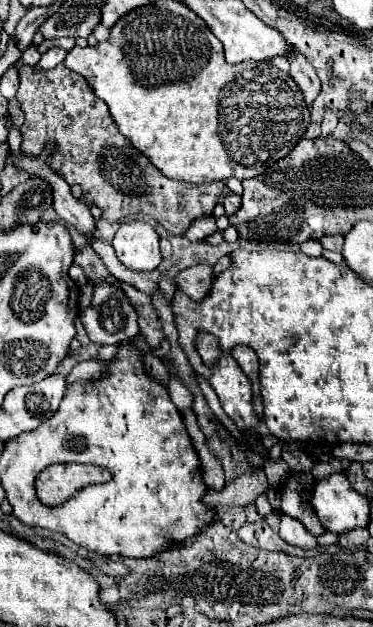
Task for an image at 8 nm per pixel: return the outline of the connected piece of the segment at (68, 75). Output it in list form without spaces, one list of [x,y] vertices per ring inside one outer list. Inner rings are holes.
[[[20,64],[20,88],[18,88],[18,92],[16,92],[16,100],[20,102],[22,112],[24,112],[24,116],[26,116],[26,120],[24,120],[24,124],[22,124],[22,128],[20,128],[20,130],[22,130],[22,138],[24,138],[24,140],[22,140],[22,148],[20,148],[22,154],[26,154],[26,156],[40,156],[42,150],[44,150],[44,146],[46,146],[46,142],[48,142],[48,140],[56,140],[56,142],[58,142],[58,150],[56,150],[52,156],[46,158],[48,166],[50,166],[58,176],[62,176],[70,186],[72,186],[72,184],[78,184],[78,186],[82,188],[84,200],[88,200],[90,204],[98,206],[98,208],[102,210],[102,218],[106,218],[108,222],[120,222],[120,220],[124,220],[124,218],[128,218],[128,216],[152,218],[152,220],[156,220],[158,224],[162,224],[170,234],[184,236],[184,232],[190,228],[190,224],[192,224],[196,218],[200,218],[200,216],[210,216],[210,214],[212,214],[212,210],[214,210],[218,198],[220,198],[220,196],[224,194],[224,190],[226,190],[226,180],[208,182],[208,184],[188,184],[188,182],[180,182],[180,180],[168,180],[164,174],[160,174],[160,170],[156,170],[156,166],[152,166],[152,162],[148,162],[148,158],[144,158],[144,154],[140,154],[140,152],[132,146],[132,142],[130,142],[126,136],[120,134],[120,130],[114,126],[114,120],[112,120],[112,116],[110,116],[110,112],[108,112],[108,106],[106,106],[100,98],[96,98],[96,94],[92,94],[92,88],[84,82],[84,78],[80,78],[78,74],[72,74],[64,64],[58,64],[58,66],[52,68],[52,70],[38,70],[38,72],[34,72],[32,68]]]

